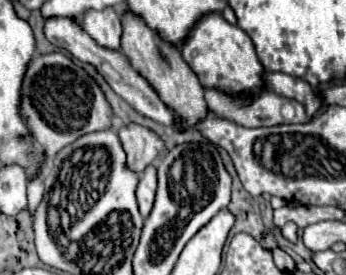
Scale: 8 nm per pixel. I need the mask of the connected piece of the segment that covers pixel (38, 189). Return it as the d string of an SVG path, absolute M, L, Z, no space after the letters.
M35 179L27 185L27 211L33 219L35 215L35 209L37 209L37 203L41 203L41 195L43 195L43 179Z

